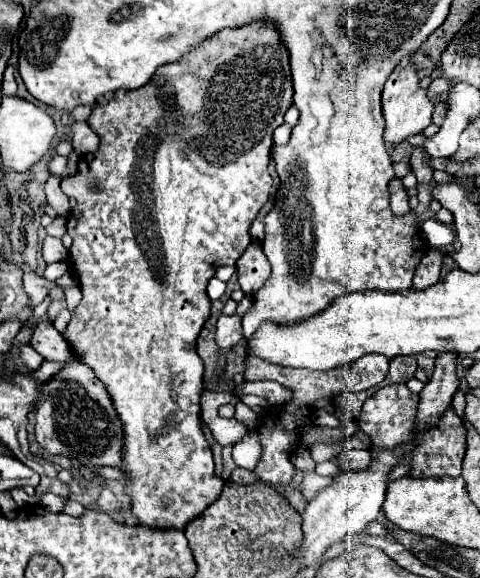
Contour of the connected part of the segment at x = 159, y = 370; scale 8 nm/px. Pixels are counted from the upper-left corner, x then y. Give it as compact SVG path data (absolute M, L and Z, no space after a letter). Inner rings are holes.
M259 19L243 27L221 29L215 35L207 37L197 47L193 47L189 53L185 53L177 63L161 65L153 73L149 83L145 83L143 87L131 89L131 91L127 89L115 91L111 99L107 99L101 105L95 105L87 119L87 125L99 135L99 149L97 153L93 153L93 159L89 161L89 171L81 171L71 179L61 181L63 193L77 201L77 205L71 211L71 217L67 217L67 233L73 239L69 255L77 271L79 287L83 293L83 299L77 305L71 317L71 323L67 327L67 341L83 357L83 363L87 363L95 371L95 375L107 385L111 399L117 407L119 419L123 421L125 447L123 447L121 467L127 471L127 493L131 497L131 511L139 519L139 525L185 529L189 521L201 515L201 511L205 511L205 507L209 507L221 495L221 489L225 485L225 481L213 473L211 449L201 431L199 399L203 391L203 363L195 351L195 341L211 309L211 301L205 291L207 281L215 275L219 267L235 265L237 259L245 253L247 245L251 243L249 227L255 221L259 209L269 199L273 179L267 171L267 165L271 161L269 155L273 147L273 131L283 123L285 111L293 105L291 99L293 99L293 81L291 81L291 69L289 69L289 51L283 45L281 33L273 23L267 19ZM93 181L101 185L99 191L91 189Z

